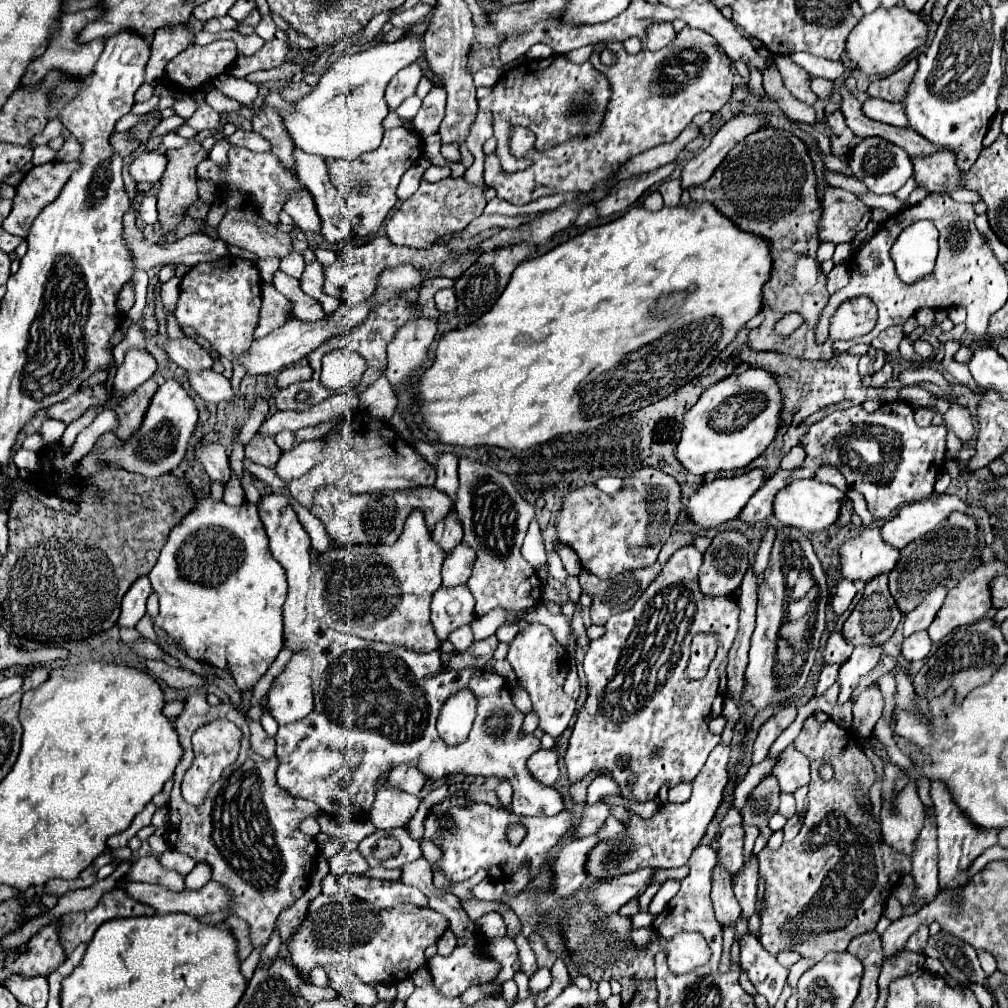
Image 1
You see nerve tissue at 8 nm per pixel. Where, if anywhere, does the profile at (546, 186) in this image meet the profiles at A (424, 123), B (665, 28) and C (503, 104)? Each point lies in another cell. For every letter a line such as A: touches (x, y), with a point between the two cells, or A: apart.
A: apart
B: touches (662, 47)
C: touches (603, 116)

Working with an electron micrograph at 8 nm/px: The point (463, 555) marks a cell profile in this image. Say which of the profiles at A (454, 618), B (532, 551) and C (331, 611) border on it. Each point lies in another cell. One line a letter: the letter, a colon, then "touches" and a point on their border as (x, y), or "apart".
A: touches (454, 585)
B: apart
C: touches (441, 570)

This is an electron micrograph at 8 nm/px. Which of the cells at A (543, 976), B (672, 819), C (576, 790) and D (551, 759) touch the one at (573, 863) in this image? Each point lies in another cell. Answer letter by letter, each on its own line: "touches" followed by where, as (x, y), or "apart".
A: apart
B: touches (586, 860)
C: apart
D: apart

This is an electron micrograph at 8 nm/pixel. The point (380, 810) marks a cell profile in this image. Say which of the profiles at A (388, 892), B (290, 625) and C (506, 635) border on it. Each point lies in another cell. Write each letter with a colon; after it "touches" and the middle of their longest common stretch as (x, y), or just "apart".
A: apart
B: touches (374, 796)
C: apart

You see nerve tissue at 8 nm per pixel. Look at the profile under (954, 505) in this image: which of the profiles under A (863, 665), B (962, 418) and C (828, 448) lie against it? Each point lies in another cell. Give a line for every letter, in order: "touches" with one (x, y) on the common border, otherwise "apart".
A: apart
B: apart
C: touches (917, 501)

